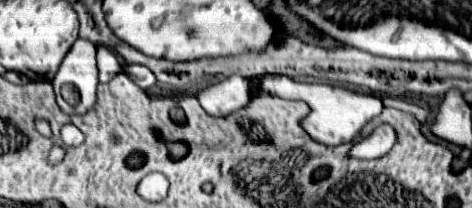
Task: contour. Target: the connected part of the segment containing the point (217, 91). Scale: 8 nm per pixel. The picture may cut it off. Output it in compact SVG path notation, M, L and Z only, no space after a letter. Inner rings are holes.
M229 77L197 95L201 107L213 117L227 117L251 101L251 85L243 77Z

